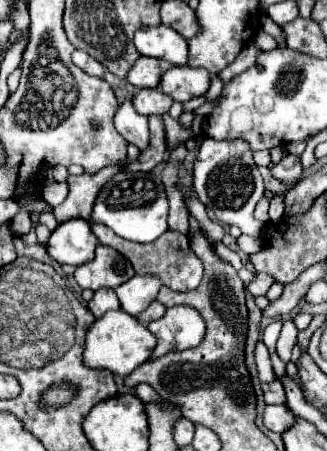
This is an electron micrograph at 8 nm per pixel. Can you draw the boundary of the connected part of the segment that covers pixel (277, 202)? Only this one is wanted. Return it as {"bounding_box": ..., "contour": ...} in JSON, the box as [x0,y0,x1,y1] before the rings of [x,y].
{"bounding_box":[268,194,284,222],"contour":[[[276,194],[274,200],[270,202],[270,212],[268,212],[268,220],[276,222],[278,218],[284,216],[284,194]]]}

